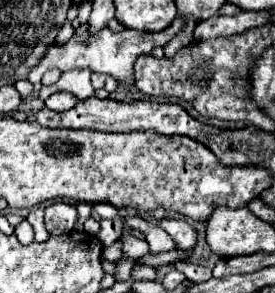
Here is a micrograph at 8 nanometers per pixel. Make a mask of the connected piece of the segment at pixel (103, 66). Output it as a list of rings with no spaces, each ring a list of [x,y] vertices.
[[[178,16],[172,26],[168,26],[162,32],[134,32],[134,30],[122,30],[122,32],[112,32],[110,28],[102,28],[98,32],[78,32],[74,34],[68,42],[64,44],[56,44],[52,42],[44,54],[44,58],[38,62],[38,66],[34,66],[34,70],[30,70],[28,80],[32,84],[38,84],[44,76],[46,70],[50,68],[58,68],[60,72],[66,70],[76,70],[76,68],[88,68],[92,72],[100,72],[100,74],[110,74],[116,82],[124,84],[124,88],[132,88],[134,86],[134,62],[138,60],[138,56],[148,54],[152,48],[156,46],[164,46],[166,42],[170,42],[178,32],[182,30],[182,16]]]

